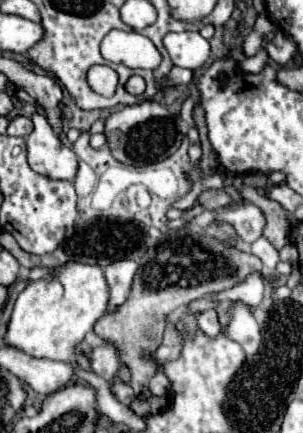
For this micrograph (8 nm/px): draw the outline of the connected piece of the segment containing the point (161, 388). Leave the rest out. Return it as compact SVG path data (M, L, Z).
M158 372L150 380L150 392L152 392L152 396L164 396L168 392L168 386L170 386L170 382L168 382L168 378L162 372Z

